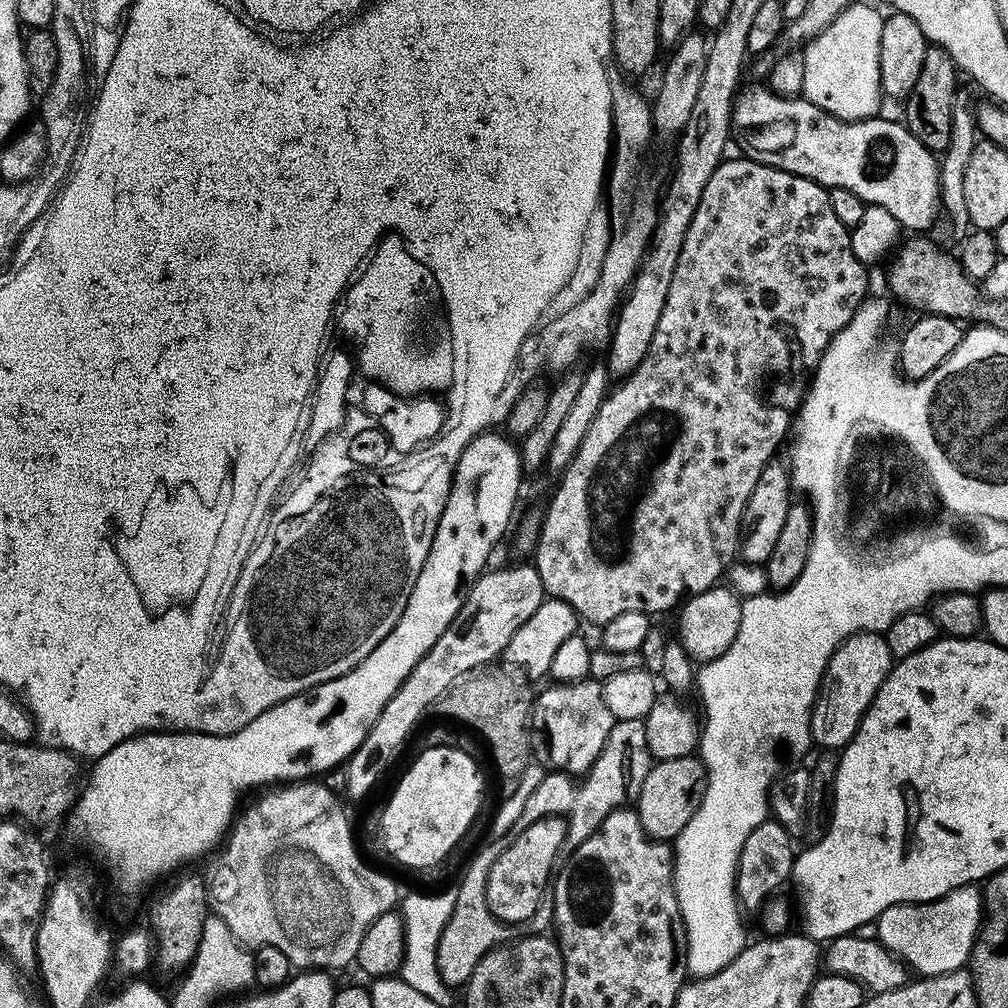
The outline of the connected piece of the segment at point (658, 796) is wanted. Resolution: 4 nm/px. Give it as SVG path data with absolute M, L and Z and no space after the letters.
M699 755L655 761L634 802L634 810L642 822L642 830L646 830L652 840L675 841L676 837L682 834L686 822L694 818L707 785L708 772L704 769L704 762Z

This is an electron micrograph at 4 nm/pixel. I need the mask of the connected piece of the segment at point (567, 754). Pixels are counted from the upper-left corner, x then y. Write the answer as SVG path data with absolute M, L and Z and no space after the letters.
M585 678L569 684L552 682L549 685L541 692L539 689L532 702L530 744L535 759L545 769L583 778L594 766L598 754L602 754L606 738L610 738L610 730L614 730L617 720L610 714L610 706L606 706L601 681Z

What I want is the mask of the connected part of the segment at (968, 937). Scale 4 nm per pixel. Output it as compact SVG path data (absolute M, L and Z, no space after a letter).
M967 884L925 904L895 904L882 910L882 914L874 921L874 929L876 928L874 936L882 946L886 946L886 950L890 950L904 961L917 977L941 976L947 972L961 971L967 965L982 917L984 917L984 898L981 889L976 884Z

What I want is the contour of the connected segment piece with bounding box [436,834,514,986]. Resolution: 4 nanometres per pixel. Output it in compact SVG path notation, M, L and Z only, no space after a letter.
M500 834L493 844L488 844L472 860L472 865L464 872L460 880L460 888L455 889L456 901L452 917L446 922L437 944L437 970L442 980L449 986L467 985L470 974L474 974L474 966L491 948L499 948L501 944L511 941L514 936L513 925L503 924L486 906L486 882L490 874L490 866L506 850L509 837Z

